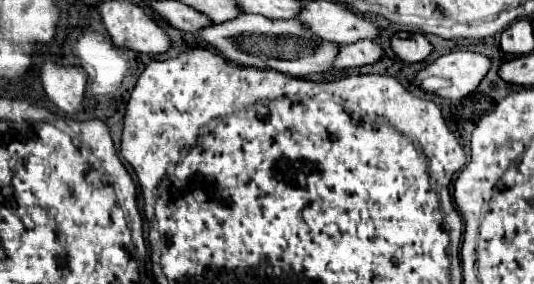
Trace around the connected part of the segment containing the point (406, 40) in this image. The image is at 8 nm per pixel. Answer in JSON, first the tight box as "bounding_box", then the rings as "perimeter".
{"bounding_box":[390,32,432,62],"perimeter":[[[396,32],[390,36],[392,52],[404,62],[422,62],[430,56],[432,46],[422,34],[412,32]]]}

